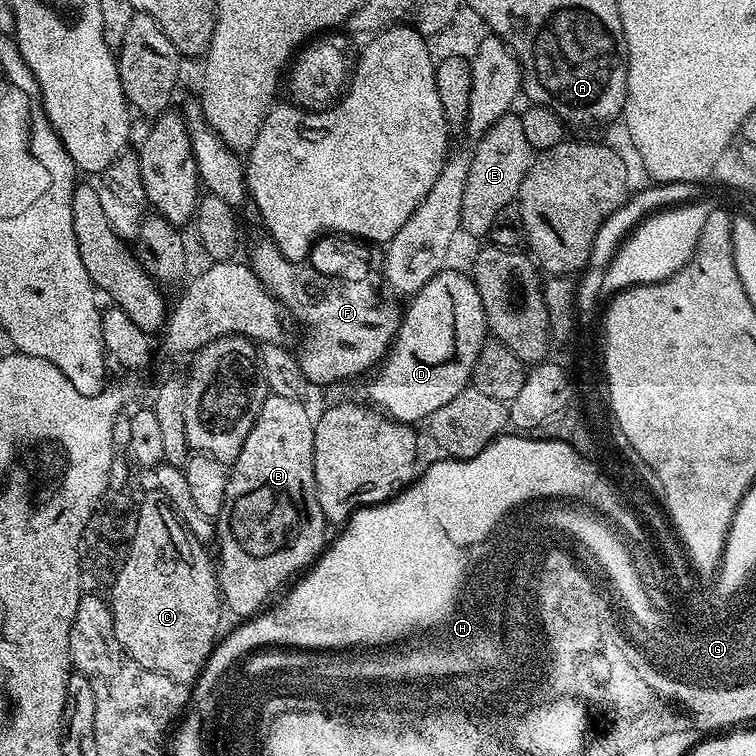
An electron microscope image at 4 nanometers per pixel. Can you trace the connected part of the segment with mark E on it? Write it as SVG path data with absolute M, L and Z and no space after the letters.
M509 114L498 118L488 132L475 141L476 149L471 149L470 172L466 174L466 190L462 194L461 229L472 236L487 237L494 217L502 206L513 203L519 197L520 187L530 170L534 159L534 149L526 142L519 115Z

